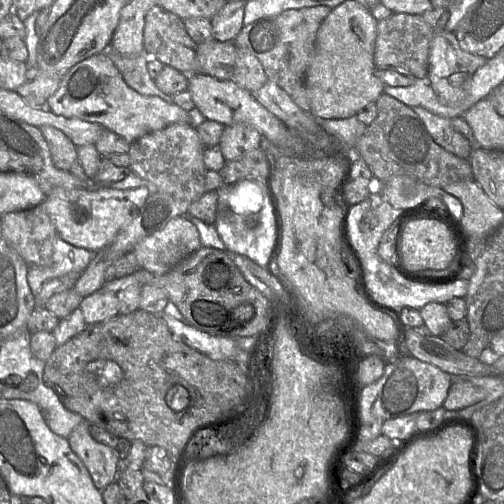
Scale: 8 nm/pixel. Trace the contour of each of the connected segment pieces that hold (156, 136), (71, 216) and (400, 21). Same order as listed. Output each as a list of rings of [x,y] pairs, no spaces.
[[[176,123],[150,132],[132,142],[128,153],[129,168],[131,172],[148,180],[159,190],[191,204],[206,193],[207,169],[203,161],[204,151],[195,127],[190,124]]]
[[[144,186],[127,190],[108,187],[56,188],[46,196],[43,205],[61,239],[73,246],[98,252],[114,241],[137,215],[148,196],[149,189]]]
[[[392,13],[377,22],[374,46],[374,64],[377,70],[402,69],[416,78],[428,73],[430,43],[436,31],[426,23],[421,14]]]

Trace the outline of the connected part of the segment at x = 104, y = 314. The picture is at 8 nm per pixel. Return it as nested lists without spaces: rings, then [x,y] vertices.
[[[97,290],[84,297],[79,305],[87,325],[109,320],[119,314],[116,293]]]

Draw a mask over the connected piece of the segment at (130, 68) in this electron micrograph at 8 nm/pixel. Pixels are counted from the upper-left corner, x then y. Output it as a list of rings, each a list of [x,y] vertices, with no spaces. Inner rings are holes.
[[[108,48],[103,53],[112,60],[121,73],[124,82],[139,94],[145,96],[157,96],[168,103],[172,103],[173,96],[163,93],[155,84],[148,72],[148,60],[150,56],[144,50],[143,53],[133,57],[124,57]]]

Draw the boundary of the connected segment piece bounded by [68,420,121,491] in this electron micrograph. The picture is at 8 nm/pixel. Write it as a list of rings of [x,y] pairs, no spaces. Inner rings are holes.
[[[82,421],[70,433],[68,441],[88,470],[94,485],[102,491],[117,480],[121,458],[114,449],[92,438],[90,426],[88,421]]]

